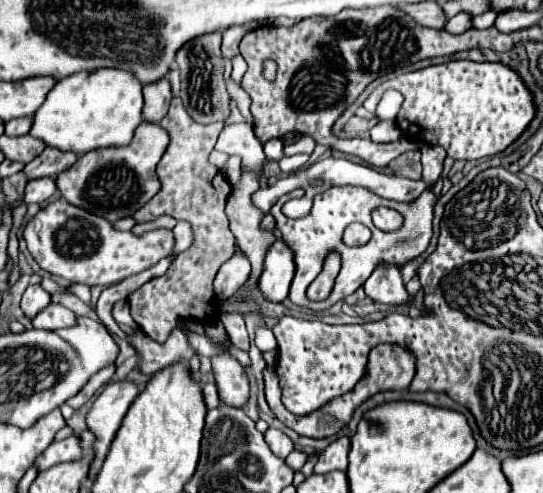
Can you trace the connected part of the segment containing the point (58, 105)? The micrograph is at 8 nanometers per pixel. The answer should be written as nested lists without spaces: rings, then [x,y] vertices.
[[[100,68],[94,72],[78,72],[68,78],[56,82],[50,90],[44,106],[34,114],[30,136],[42,140],[46,146],[54,146],[58,150],[86,154],[98,148],[110,146],[126,146],[132,140],[136,126],[142,122],[142,86],[134,78],[132,72],[118,70],[118,68]]]

